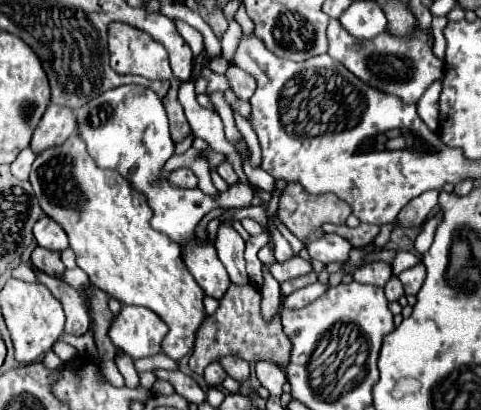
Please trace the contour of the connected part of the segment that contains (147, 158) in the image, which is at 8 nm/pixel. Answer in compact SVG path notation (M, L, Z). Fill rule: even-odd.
M121 85L115 87L87 105L75 111L77 133L87 143L89 155L103 169L113 169L121 173L127 181L133 183L133 189L145 193L149 207L153 209L151 225L153 229L169 235L173 241L183 245L193 233L197 223L215 207L219 209L235 209L235 207L251 207L253 189L251 185L237 183L227 191L211 197L201 189L181 189L173 185L165 177L165 163L175 151L175 143L169 135L167 115L161 99L147 87L141 85Z

